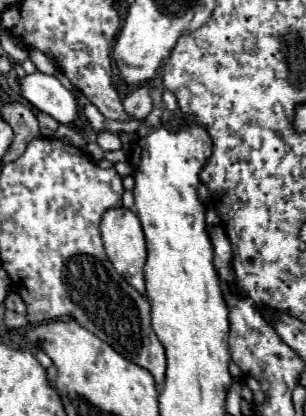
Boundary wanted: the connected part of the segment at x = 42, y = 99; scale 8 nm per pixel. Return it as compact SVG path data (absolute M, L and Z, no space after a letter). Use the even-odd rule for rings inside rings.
M34 73L16 79L20 95L38 111L48 113L58 123L72 123L78 115L74 95L52 75Z

